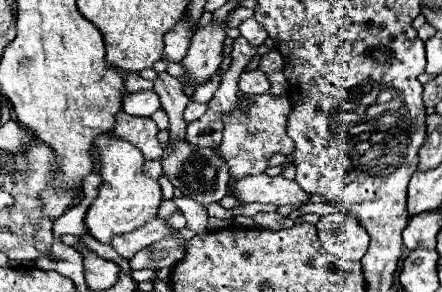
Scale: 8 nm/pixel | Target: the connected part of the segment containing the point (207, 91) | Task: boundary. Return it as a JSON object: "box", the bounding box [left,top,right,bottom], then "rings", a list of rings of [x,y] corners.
{"box":[192,74,220,102],"rings":[[[214,74],[208,84],[204,84],[202,88],[198,88],[198,92],[194,94],[192,100],[196,100],[196,102],[208,102],[214,96],[214,92],[218,90],[218,86],[220,86],[220,76]]]}

